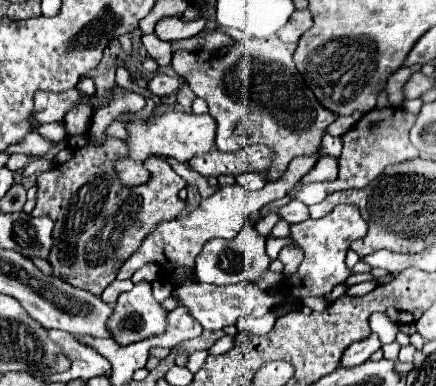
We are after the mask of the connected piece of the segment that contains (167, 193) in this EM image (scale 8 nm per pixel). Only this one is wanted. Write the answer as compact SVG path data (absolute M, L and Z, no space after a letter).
M107 138L103 146L97 146L97 148L85 146L75 152L77 154L69 162L39 174L37 206L31 212L31 216L49 216L55 222L53 246L47 258L47 262L51 262L53 276L67 280L75 288L83 288L95 296L101 296L101 292L115 280L117 270L127 260L127 256L131 256L131 252L139 248L143 236L147 236L147 232L151 232L155 224L165 220L175 220L181 214L181 210L185 208L185 202L181 202L177 194L187 186L187 182L175 174L175 170L167 164L167 160L151 158L147 160L147 168L151 172L151 184L143 184L143 188L127 188L127 190L119 188L115 184L113 162L115 158L123 156L123 152L127 152L127 146L123 144L123 140L117 140L117 138Z

